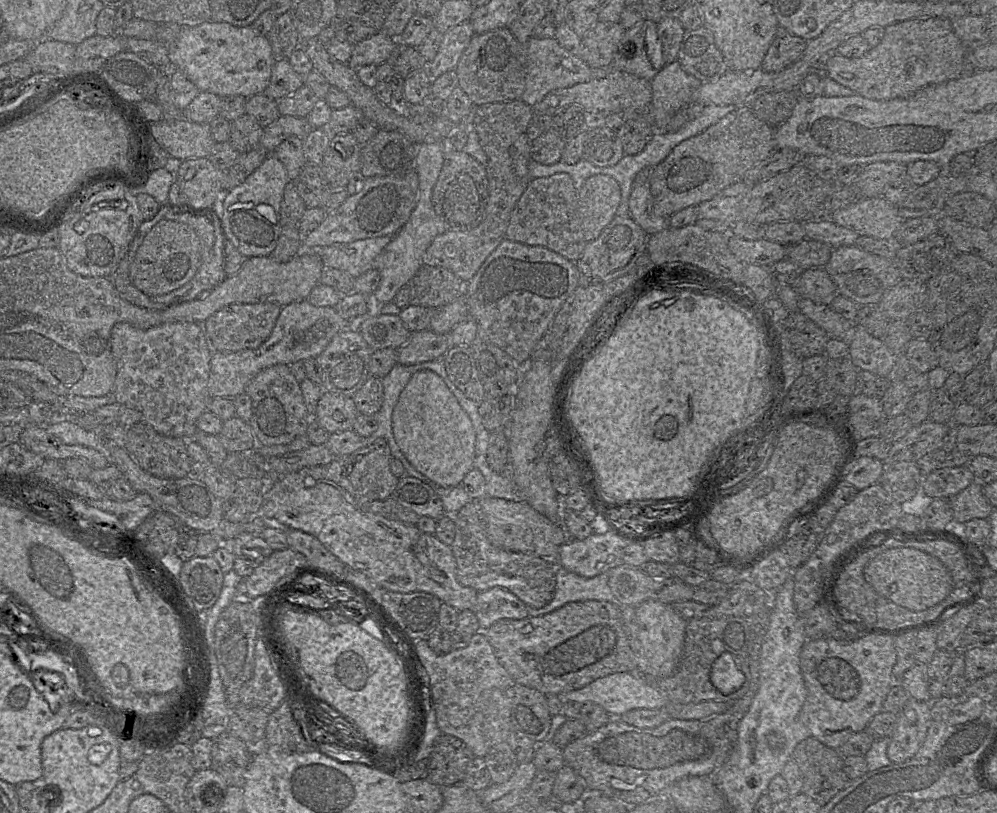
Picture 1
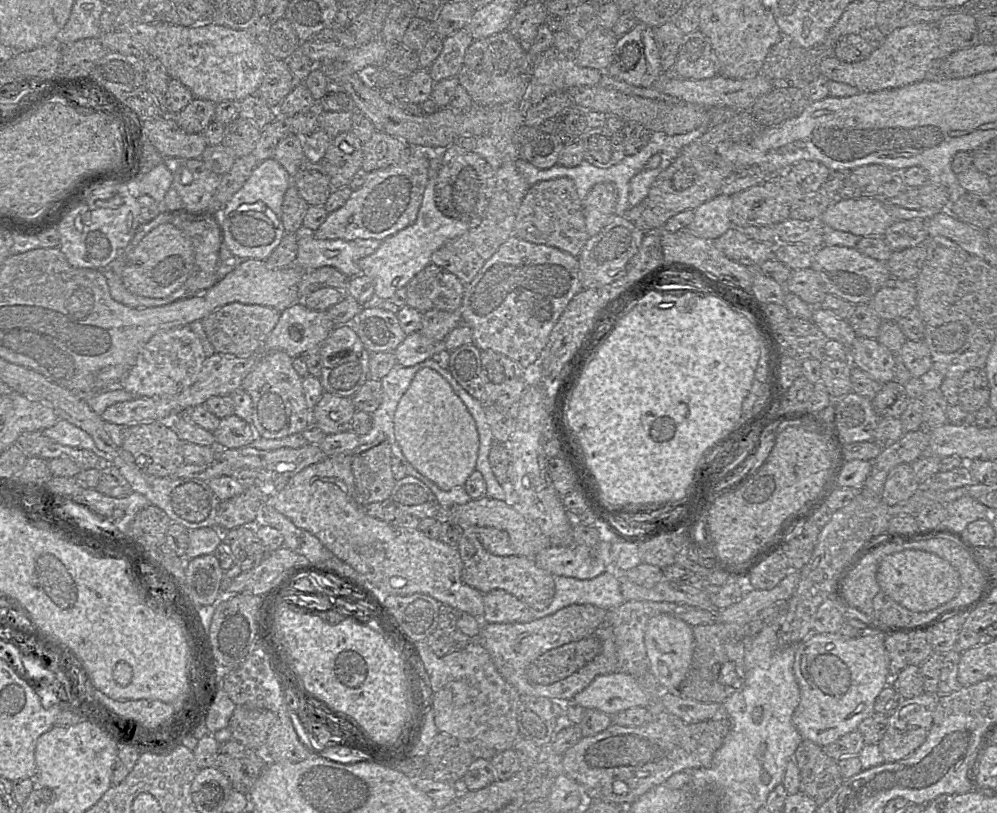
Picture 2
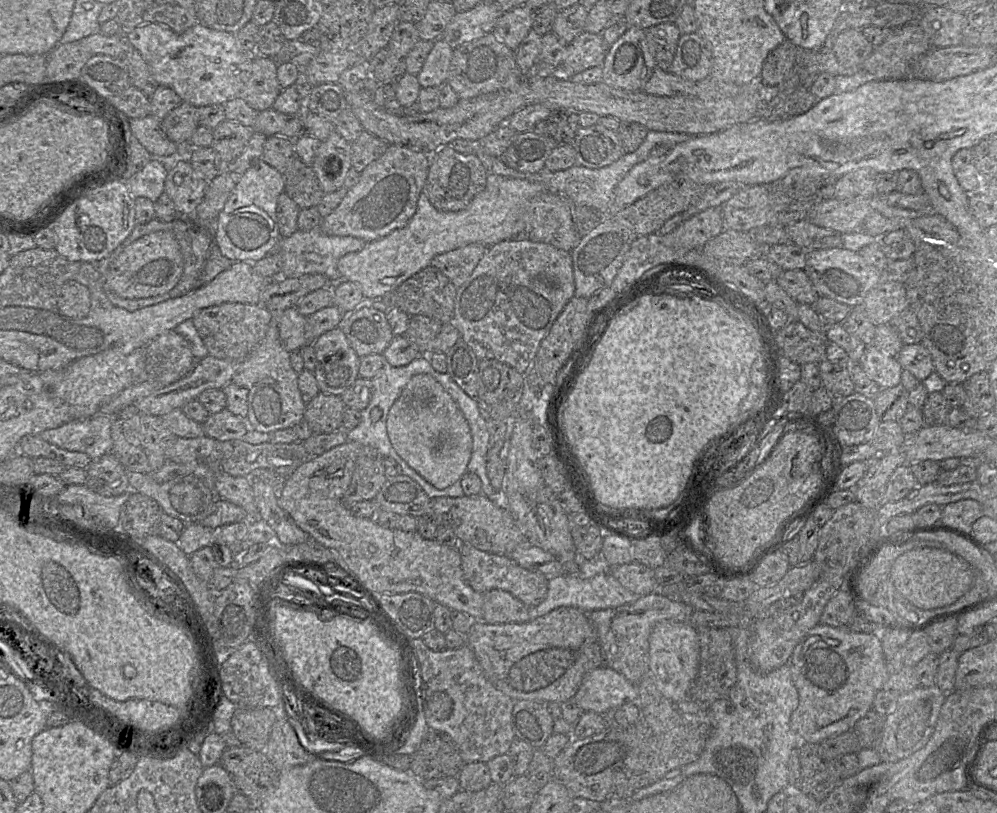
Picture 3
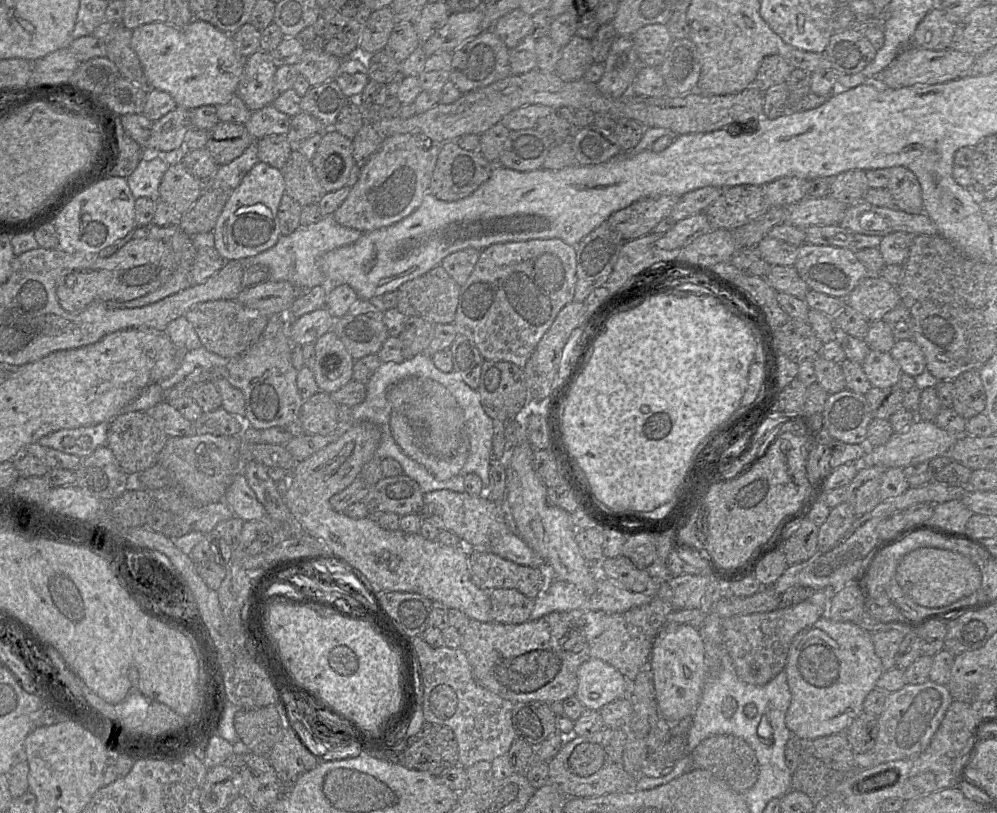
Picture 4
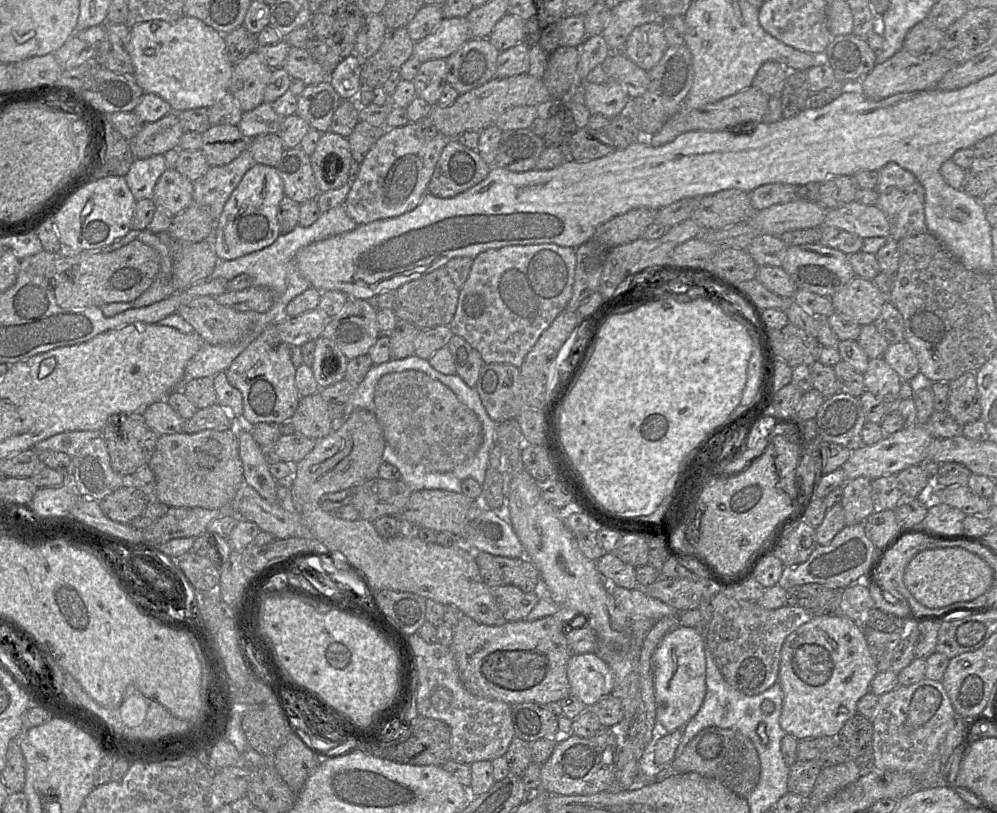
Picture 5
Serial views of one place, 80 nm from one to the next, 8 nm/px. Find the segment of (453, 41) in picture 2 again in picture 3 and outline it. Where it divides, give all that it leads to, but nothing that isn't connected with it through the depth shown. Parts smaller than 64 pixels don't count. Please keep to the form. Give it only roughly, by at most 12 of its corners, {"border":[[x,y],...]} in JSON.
{"border":[[442,38],[417,75],[422,88],[446,83],[454,49]]}

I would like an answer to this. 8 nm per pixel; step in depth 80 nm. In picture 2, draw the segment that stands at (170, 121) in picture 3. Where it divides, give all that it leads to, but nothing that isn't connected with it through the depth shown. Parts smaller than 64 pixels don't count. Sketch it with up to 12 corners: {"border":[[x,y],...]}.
{"border":[[194,98],[173,119],[186,133],[214,120],[216,103]]}

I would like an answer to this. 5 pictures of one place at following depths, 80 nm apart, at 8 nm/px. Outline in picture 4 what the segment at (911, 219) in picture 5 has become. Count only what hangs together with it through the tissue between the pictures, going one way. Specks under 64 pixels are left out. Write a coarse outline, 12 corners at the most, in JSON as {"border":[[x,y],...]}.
{"border":[[903,166],[889,168],[886,187],[899,210],[924,212],[921,185]]}

